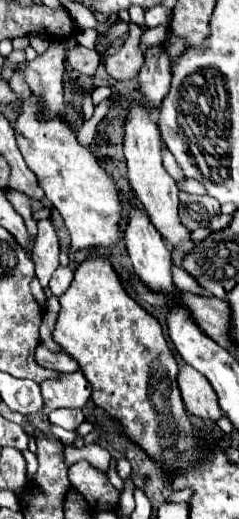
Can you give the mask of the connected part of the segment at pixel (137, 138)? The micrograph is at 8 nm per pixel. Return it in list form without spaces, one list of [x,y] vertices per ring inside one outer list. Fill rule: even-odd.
[[[133,104],[127,116],[127,124],[125,124],[125,160],[127,160],[127,170],[129,170],[129,182],[137,198],[143,202],[145,212],[151,218],[151,224],[161,232],[165,242],[171,246],[173,254],[183,258],[193,250],[195,242],[191,240],[191,230],[187,230],[179,222],[179,198],[177,198],[179,188],[161,164],[161,146],[163,142],[159,136],[159,128],[153,120],[153,114],[149,114],[147,108]]]

